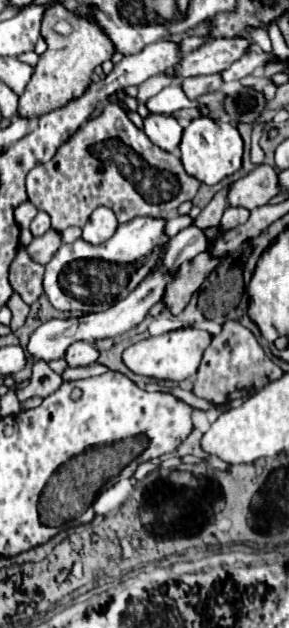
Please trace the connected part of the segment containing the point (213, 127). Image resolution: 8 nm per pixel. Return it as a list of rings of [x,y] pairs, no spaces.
[[[198,117],[198,119],[192,119],[190,125],[184,129],[184,135],[180,141],[180,153],[182,153],[182,163],[188,175],[196,177],[198,181],[206,185],[216,185],[240,169],[242,137],[238,129],[230,123],[222,123],[210,117]]]

